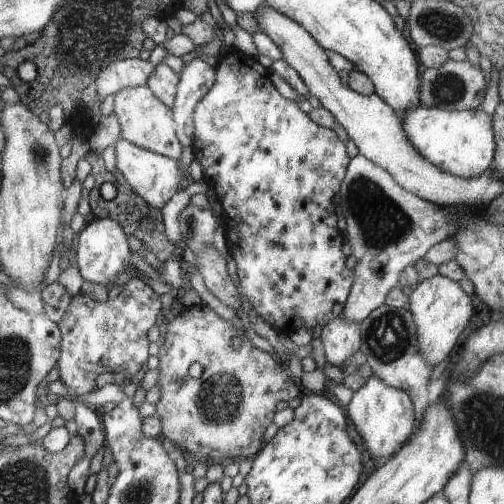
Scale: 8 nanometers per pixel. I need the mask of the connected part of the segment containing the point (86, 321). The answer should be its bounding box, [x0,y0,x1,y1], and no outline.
[57,276,160,395]

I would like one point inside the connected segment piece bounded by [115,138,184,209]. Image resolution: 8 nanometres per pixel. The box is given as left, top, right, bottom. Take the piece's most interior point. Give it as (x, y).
(155, 178)

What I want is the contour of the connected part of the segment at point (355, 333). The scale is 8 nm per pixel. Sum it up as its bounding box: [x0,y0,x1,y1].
[321,316,364,368]

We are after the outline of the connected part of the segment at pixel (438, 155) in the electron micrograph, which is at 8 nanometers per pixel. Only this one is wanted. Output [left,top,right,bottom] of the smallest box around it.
[401,104,497,178]

